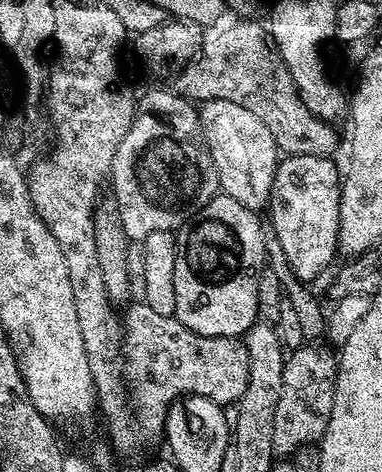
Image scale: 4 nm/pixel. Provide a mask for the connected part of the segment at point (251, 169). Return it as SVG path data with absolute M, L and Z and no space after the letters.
M209 99L199 108L198 131L207 158L216 170L219 190L252 211L267 208L272 198L278 148L275 136L266 129L266 121L254 117L251 106L229 99Z

